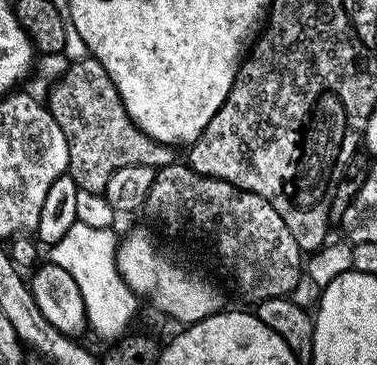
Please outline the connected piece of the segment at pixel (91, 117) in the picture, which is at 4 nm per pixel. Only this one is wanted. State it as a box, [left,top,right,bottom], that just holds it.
[45,57,176,193]

